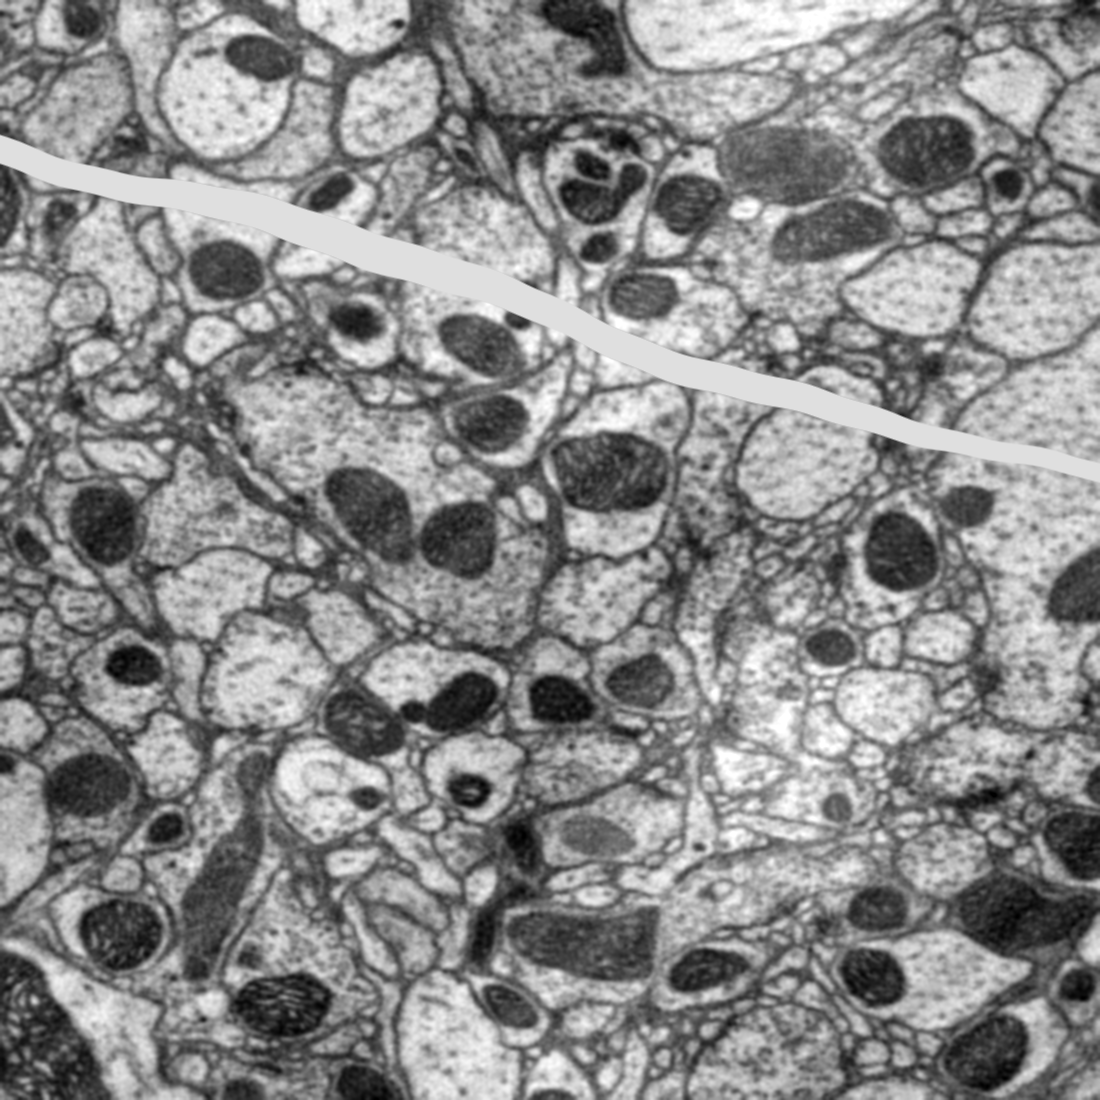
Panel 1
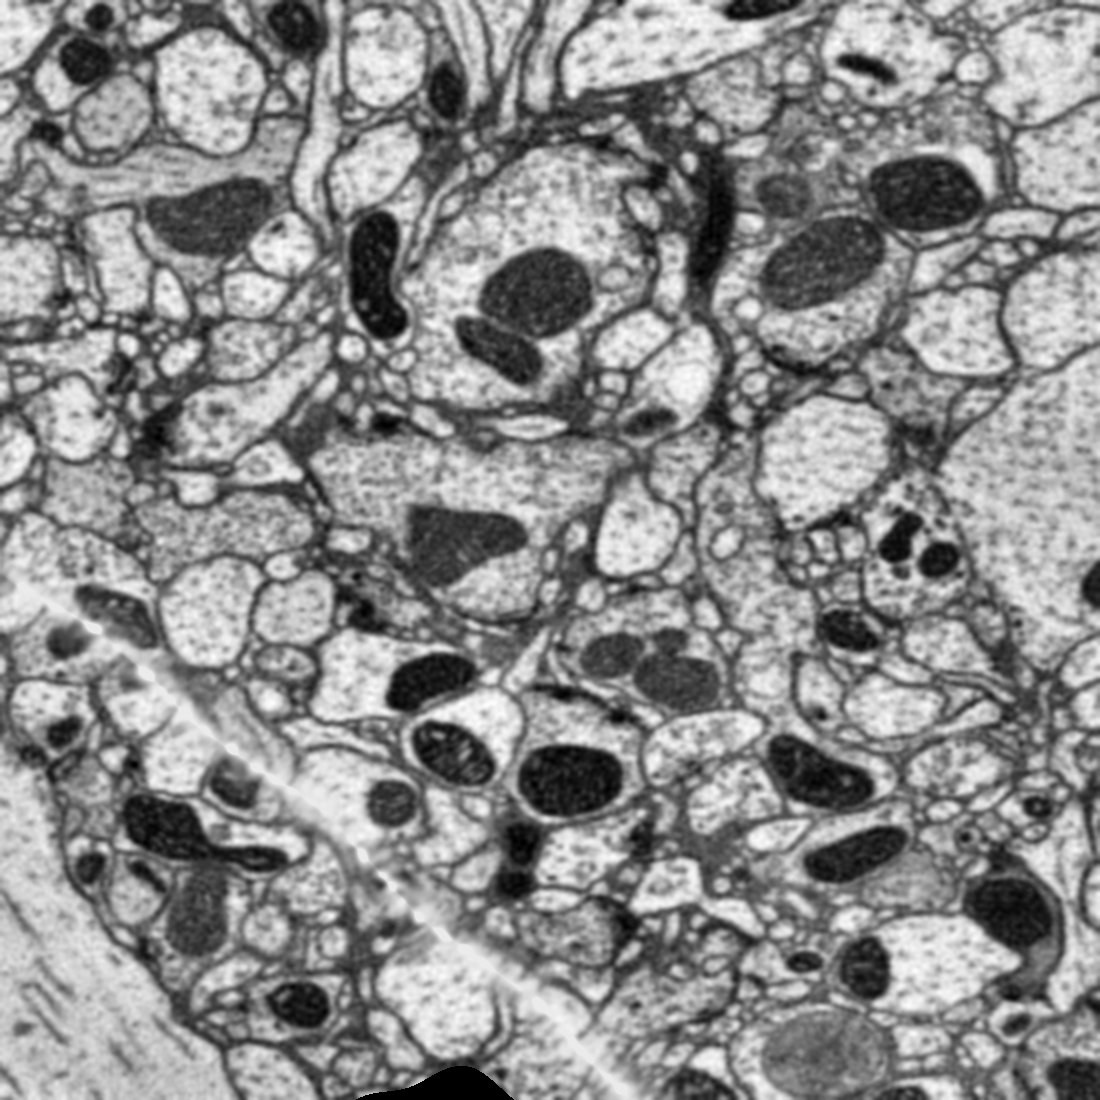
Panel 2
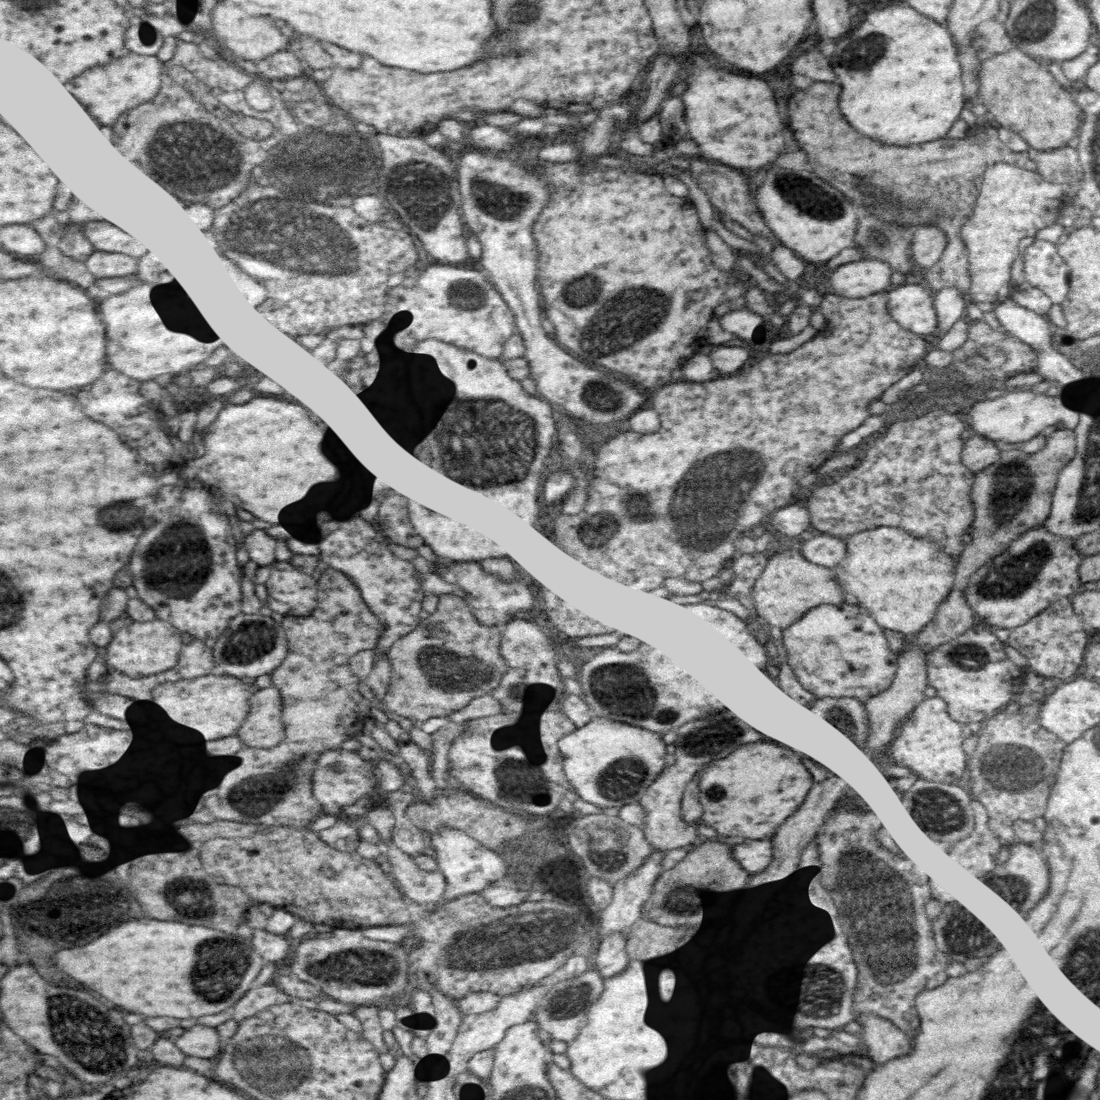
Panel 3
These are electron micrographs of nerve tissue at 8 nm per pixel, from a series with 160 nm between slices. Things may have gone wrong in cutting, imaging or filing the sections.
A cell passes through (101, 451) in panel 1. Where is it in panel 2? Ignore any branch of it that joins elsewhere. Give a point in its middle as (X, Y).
(67, 418)

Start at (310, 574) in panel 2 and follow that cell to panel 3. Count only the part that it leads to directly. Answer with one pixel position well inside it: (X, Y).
(790, 585)

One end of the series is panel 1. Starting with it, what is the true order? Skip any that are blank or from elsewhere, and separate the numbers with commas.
1, 3, 2

